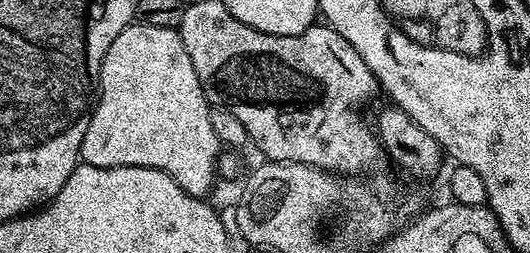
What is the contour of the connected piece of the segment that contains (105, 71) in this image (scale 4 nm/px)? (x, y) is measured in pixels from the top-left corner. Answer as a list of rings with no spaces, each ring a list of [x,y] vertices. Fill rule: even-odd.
[[[137,22],[130,24],[120,30],[116,42],[112,42],[104,54],[98,75],[96,103],[90,114],[88,130],[84,130],[81,163],[101,168],[155,168],[171,176],[188,194],[205,197],[205,192],[214,184],[220,157],[220,143],[209,118],[211,107],[200,86],[200,78],[196,78],[192,58],[188,58],[188,50],[184,50],[182,35],[177,28],[148,26]]]

